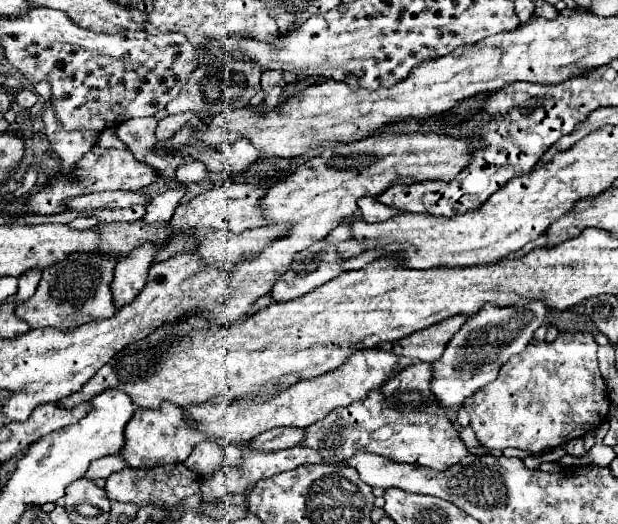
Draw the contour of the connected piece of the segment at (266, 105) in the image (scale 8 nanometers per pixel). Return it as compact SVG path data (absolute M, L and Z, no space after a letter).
M267 71L261 75L261 91L265 93L261 111L271 111L277 103L281 103L283 87L285 87L285 81L281 71Z

